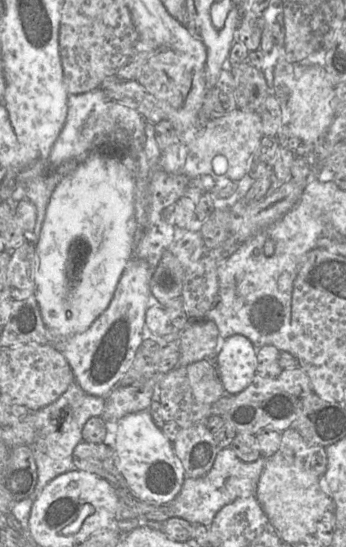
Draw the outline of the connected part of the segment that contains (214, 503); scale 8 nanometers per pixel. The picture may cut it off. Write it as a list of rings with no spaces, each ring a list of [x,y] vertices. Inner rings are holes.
[[[230,447],[220,449],[210,471],[200,478],[186,477],[178,495],[165,504],[155,504],[139,500],[127,487],[116,487],[119,500],[127,504],[137,515],[148,520],[164,522],[171,517],[179,517],[191,524],[209,527],[216,513],[225,505],[238,498],[255,495],[260,475],[267,463],[260,457],[254,462],[243,462]]]

